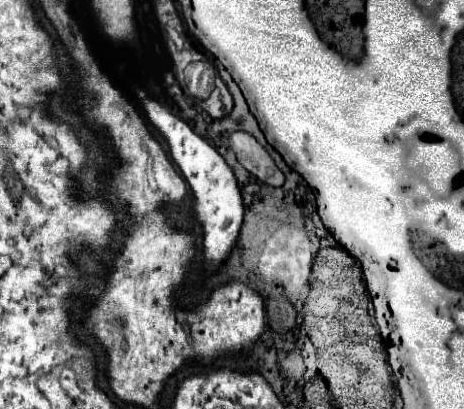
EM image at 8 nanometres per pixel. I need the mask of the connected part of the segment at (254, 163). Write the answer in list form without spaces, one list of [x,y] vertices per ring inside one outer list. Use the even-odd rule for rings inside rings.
[[[232,132],[230,146],[234,148],[240,164],[254,174],[258,180],[270,184],[270,186],[282,186],[284,174],[276,166],[276,162],[270,158],[270,154],[262,148],[262,144],[250,134],[250,132]]]

